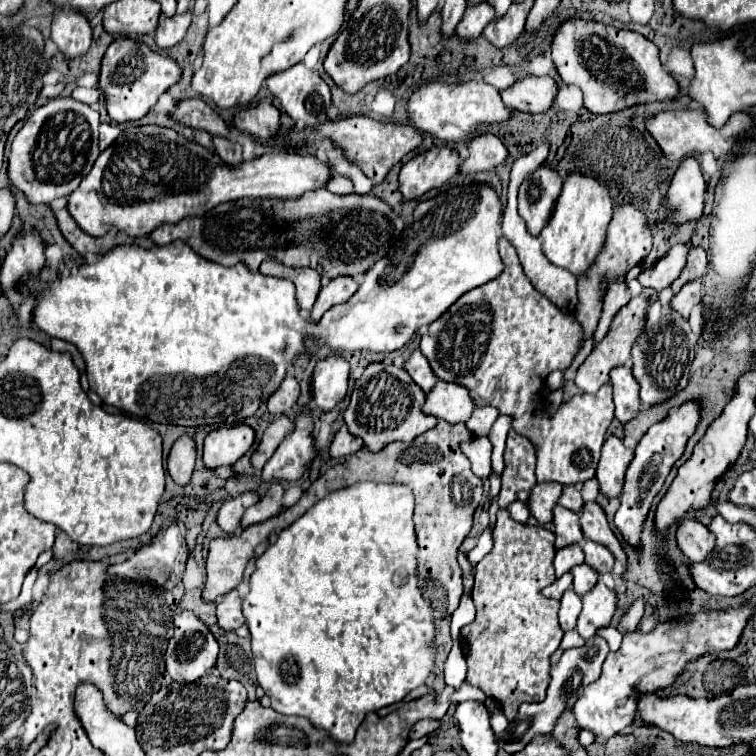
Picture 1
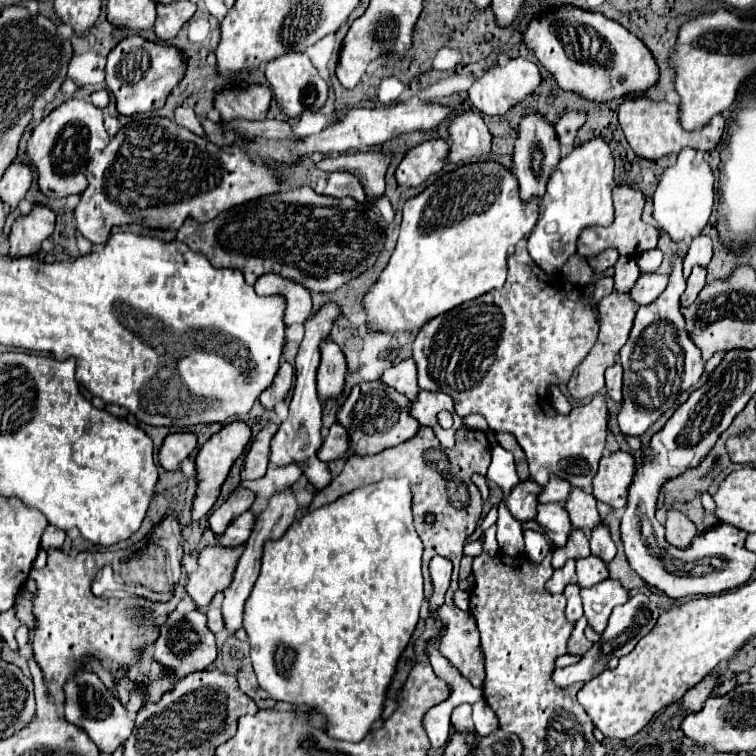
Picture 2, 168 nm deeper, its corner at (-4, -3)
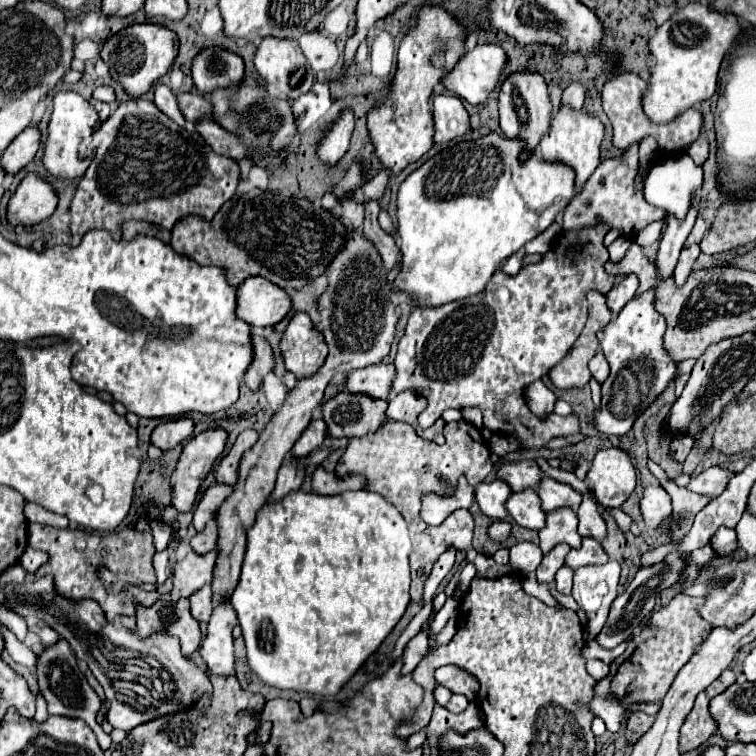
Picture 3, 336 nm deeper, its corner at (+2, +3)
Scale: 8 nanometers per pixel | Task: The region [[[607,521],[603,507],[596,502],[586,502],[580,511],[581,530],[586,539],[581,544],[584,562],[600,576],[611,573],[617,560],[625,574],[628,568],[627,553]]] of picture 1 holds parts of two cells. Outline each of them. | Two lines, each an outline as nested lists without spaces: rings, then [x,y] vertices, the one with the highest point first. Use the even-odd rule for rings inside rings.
[[[586,502],[580,511],[580,525],[585,539],[607,547],[615,559],[621,563],[623,574],[625,574],[628,568],[627,553],[621,539],[615,535],[607,521],[603,507],[596,502]]]
[[[591,540],[582,542],[581,546],[584,554],[584,562],[591,569],[594,569],[599,576],[613,571],[613,565],[615,565],[616,559],[607,547]]]

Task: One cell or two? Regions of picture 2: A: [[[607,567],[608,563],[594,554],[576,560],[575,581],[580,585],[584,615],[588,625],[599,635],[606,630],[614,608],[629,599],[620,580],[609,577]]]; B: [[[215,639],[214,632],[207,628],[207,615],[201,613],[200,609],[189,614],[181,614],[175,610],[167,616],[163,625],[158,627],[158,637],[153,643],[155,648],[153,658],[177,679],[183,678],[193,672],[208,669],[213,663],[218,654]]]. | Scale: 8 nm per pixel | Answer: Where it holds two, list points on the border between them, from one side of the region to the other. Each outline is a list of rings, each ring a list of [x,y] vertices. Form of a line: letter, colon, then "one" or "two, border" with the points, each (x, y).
A: two, border (609, 578), (594, 584), (580, 588)
B: one

